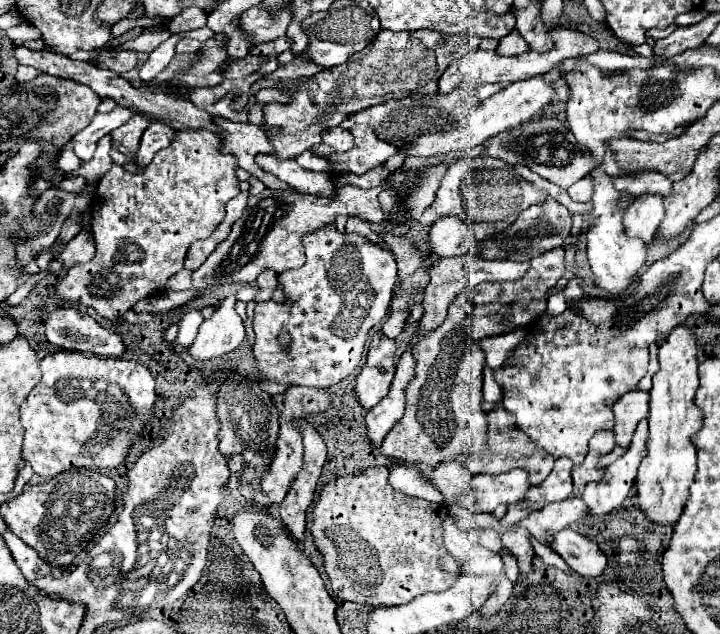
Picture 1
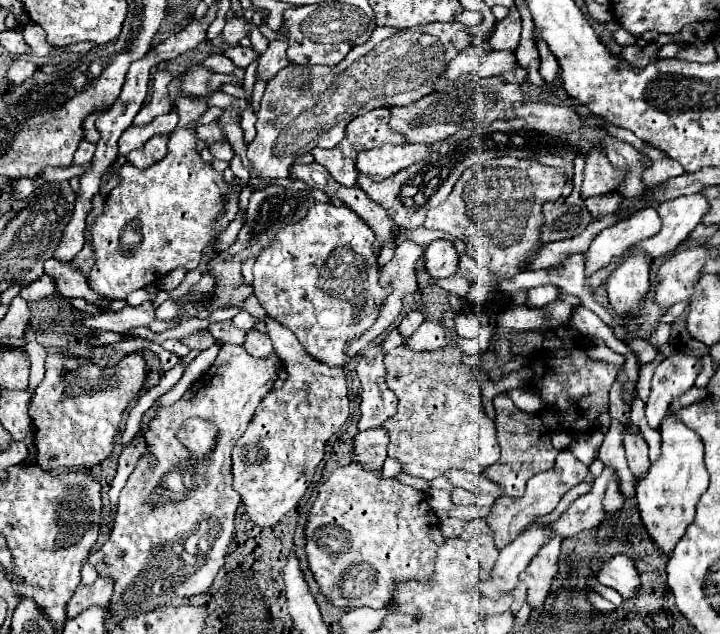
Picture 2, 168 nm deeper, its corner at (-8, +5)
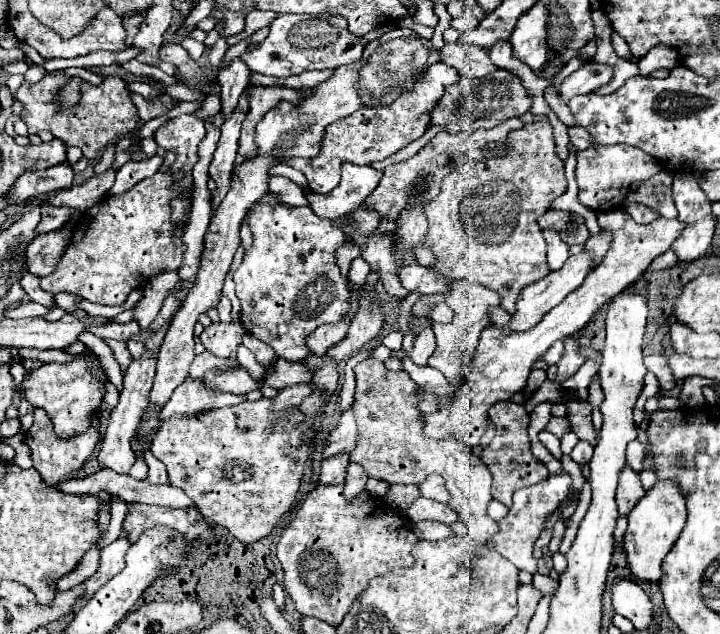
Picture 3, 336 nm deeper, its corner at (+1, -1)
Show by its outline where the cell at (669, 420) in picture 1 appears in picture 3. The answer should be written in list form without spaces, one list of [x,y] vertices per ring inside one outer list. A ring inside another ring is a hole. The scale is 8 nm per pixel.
[[[659,480],[631,510],[629,526],[623,540],[623,550],[627,554],[629,570],[635,578],[647,582],[659,582],[663,578],[663,558],[667,556],[673,542],[679,538],[687,520],[685,498],[673,480]]]

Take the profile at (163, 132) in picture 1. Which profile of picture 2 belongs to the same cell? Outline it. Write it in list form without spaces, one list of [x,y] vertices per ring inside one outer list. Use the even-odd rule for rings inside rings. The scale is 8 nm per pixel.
[[[156,134],[152,136],[140,150],[134,150],[130,152],[126,158],[128,162],[132,162],[136,168],[148,168],[152,166],[154,162],[162,160],[166,156],[166,144],[168,144],[168,134]]]

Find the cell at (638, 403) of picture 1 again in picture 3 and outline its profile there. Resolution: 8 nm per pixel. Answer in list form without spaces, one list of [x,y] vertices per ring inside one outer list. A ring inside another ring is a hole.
[[[623,468],[623,472],[619,474],[619,486],[617,486],[617,496],[615,496],[619,516],[629,516],[635,502],[639,502],[639,498],[643,498],[643,494],[645,494],[645,490],[641,486],[639,472],[635,472],[631,468]]]

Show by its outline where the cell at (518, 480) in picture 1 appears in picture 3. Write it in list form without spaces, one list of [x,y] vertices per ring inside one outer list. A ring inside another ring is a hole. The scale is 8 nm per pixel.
[[[427,476],[421,484],[419,484],[419,492],[423,498],[431,498],[431,500],[437,500],[437,502],[449,502],[449,494],[447,494],[447,488],[445,488],[445,482],[441,476]]]

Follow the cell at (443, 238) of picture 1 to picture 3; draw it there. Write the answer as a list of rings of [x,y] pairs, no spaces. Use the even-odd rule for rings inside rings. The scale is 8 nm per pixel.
[[[419,264],[403,266],[399,270],[399,280],[401,280],[401,286],[407,288],[409,292],[419,292],[419,294],[449,292],[449,286],[447,286],[449,278],[445,278],[435,268],[425,268]]]

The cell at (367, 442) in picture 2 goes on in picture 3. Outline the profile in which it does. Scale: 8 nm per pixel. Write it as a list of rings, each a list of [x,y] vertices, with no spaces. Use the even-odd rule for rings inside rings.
[[[337,454],[335,458],[323,460],[321,462],[321,472],[317,478],[317,484],[323,486],[333,486],[333,484],[343,484],[345,482],[345,470],[349,466],[349,454]]]

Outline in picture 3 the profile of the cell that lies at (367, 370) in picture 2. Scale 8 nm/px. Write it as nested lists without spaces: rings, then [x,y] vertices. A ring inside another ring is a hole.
[[[349,408],[347,412],[341,414],[337,428],[333,428],[333,432],[329,432],[327,438],[323,440],[323,458],[351,452],[355,448],[355,438],[357,438],[357,424],[353,418],[353,410]]]

